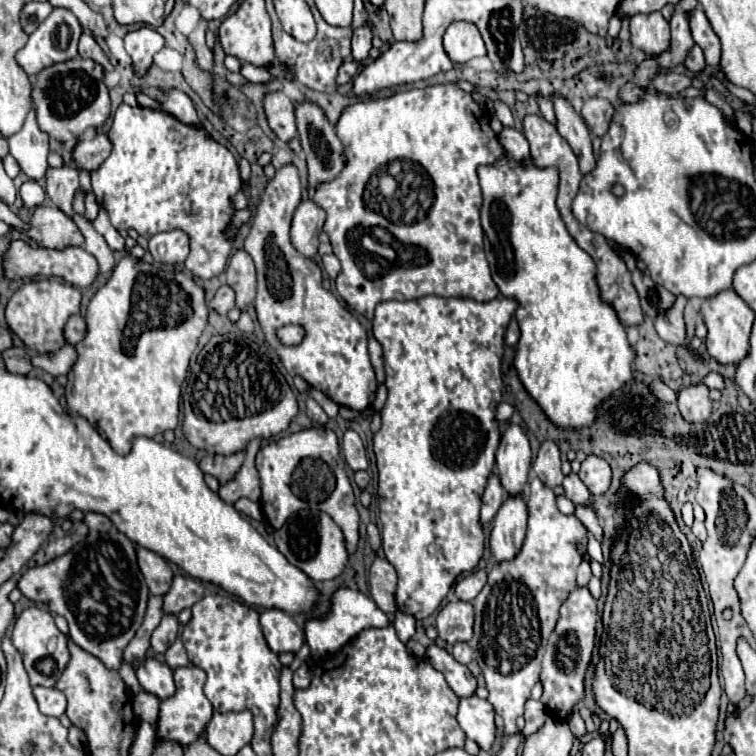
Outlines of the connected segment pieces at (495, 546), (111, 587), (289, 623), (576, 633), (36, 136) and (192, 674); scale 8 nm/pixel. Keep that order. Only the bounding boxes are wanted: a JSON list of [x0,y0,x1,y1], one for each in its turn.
[[491,495,527,561],[17,531,149,669],[261,609,305,655],[543,587,597,719],[9,109,49,179],[155,665,213,749]]

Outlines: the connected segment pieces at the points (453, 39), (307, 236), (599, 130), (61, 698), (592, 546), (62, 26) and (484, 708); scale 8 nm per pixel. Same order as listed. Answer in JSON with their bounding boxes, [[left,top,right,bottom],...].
[[443,21,487,63],[291,199,325,257],[581,97,613,137],[33,687,65,717],[587,531,603,561],[15,9,81,77],[457,695,495,749]]

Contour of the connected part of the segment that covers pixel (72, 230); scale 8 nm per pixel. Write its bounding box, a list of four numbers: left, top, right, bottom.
[23,205,83,249]

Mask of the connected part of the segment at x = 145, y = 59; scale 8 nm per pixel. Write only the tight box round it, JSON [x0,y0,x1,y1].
[125,27,165,79]

